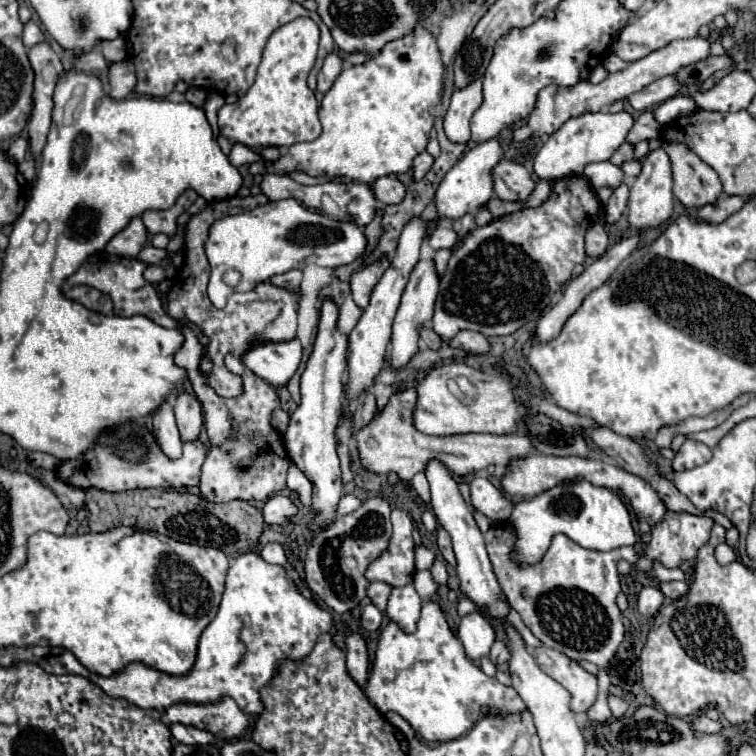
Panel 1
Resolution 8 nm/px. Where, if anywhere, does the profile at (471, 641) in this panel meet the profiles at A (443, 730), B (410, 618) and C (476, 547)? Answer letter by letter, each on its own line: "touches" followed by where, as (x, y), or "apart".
A: touches (464, 647)
B: apart
C: touches (487, 613)

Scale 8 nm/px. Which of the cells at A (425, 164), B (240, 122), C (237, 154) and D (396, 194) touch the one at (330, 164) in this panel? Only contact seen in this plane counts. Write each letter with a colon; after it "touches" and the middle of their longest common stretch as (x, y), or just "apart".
A: touches (414, 159)
B: touches (316, 137)
C: touches (257, 162)
D: touches (383, 176)

